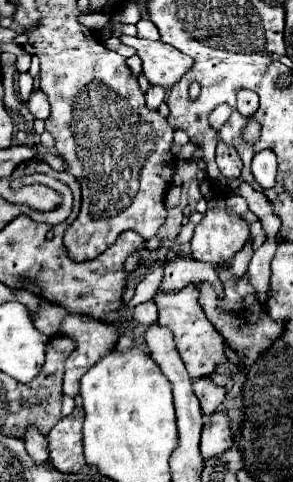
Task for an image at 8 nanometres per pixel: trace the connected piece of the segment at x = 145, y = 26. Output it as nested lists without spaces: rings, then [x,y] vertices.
[[[140,20],[136,24],[138,28],[138,38],[146,38],[146,40],[160,40],[160,34],[158,34],[158,28],[150,22],[150,20]]]

